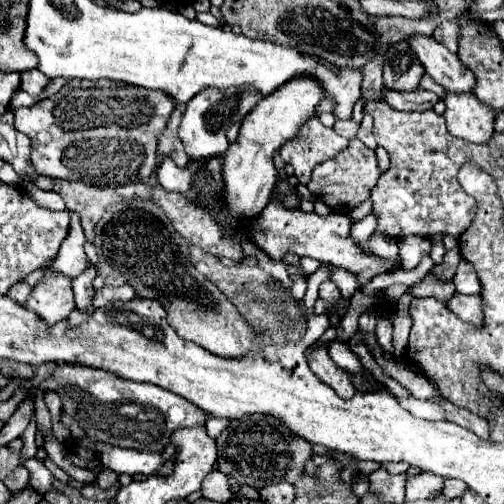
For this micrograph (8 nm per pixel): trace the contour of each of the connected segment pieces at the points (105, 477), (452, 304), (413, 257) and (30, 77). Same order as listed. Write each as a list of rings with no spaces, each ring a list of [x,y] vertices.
[[[104,469],[101,471],[96,479],[96,485],[103,490],[107,490],[109,488],[116,486],[119,484],[119,478],[117,474],[109,469]]]
[[[456,293],[448,301],[448,309],[460,317],[464,323],[472,323],[474,327],[484,325],[484,311],[482,311],[482,297],[480,295],[460,295]]]
[[[410,235],[400,239],[400,259],[402,259],[402,269],[414,269],[422,255],[430,251],[430,239],[420,237],[420,235]]]
[[[30,69],[22,73],[22,89],[30,95],[40,95],[48,83],[50,83],[48,77],[44,77],[38,69]]]

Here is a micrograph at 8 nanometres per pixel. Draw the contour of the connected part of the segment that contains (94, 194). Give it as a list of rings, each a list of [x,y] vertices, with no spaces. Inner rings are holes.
[[[56,179],[54,191],[64,199],[70,211],[80,213],[85,237],[88,241],[92,241],[96,223],[102,219],[106,207],[120,199],[120,193],[110,187],[94,187],[84,181],[68,181],[68,183],[66,181],[68,179]]]

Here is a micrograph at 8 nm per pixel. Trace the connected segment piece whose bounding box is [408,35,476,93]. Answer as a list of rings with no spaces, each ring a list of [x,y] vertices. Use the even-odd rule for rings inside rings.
[[[412,35],[408,37],[412,51],[418,53],[418,59],[422,61],[426,73],[440,83],[446,91],[454,93],[472,93],[476,87],[476,75],[472,69],[468,69],[456,53],[450,53],[426,35]]]

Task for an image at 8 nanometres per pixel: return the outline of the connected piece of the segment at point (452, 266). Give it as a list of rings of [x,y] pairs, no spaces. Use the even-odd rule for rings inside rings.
[[[452,249],[452,251],[446,253],[446,259],[440,265],[434,265],[430,269],[430,273],[440,281],[452,281],[454,273],[456,273],[456,267],[458,267],[458,259],[460,259],[460,251]]]

